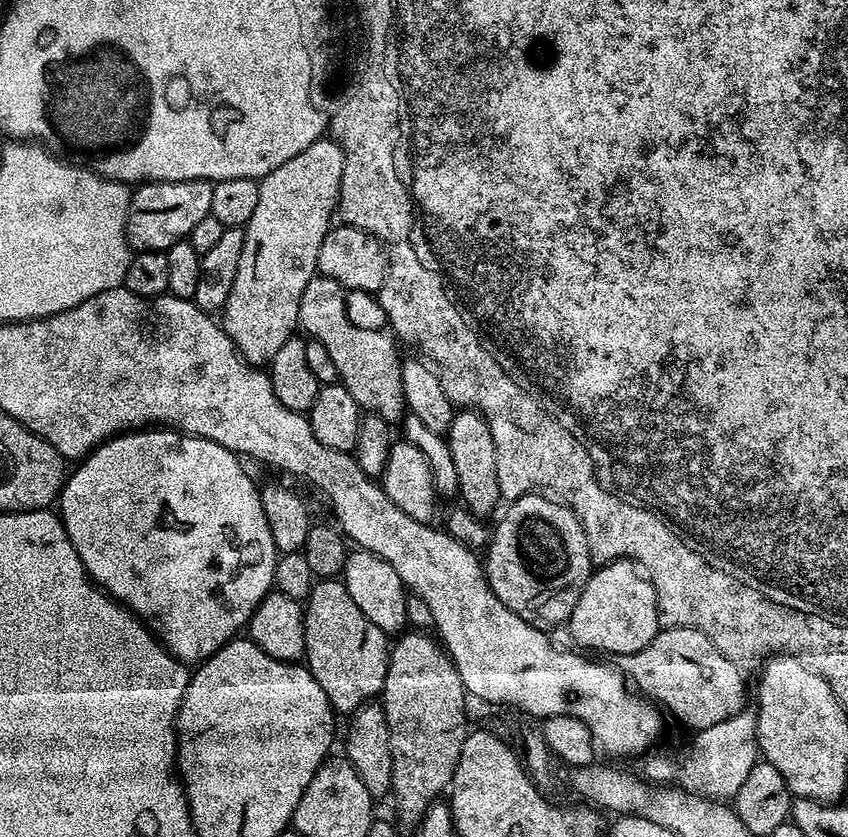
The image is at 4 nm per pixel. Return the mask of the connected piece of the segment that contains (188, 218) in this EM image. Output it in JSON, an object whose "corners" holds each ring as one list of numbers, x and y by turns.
{"corners":[[206,180,145,182,132,193,132,211,128,213,128,245,136,252,167,252,179,240,187,240,190,230,210,214,212,184]]}

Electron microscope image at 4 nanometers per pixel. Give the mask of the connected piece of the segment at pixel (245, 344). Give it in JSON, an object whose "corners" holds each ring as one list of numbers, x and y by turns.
{"corners":[[321,138,259,181,258,206,254,206,250,222,243,227,242,259,238,262,238,274,234,274,234,286,222,313,225,334,234,342,240,357,249,364,271,365,274,354,278,354,280,347,297,331,302,290,306,290,312,277,317,275,318,250,324,235,330,231,332,216,334,220,340,202,343,169,344,152,340,145,331,138]]}

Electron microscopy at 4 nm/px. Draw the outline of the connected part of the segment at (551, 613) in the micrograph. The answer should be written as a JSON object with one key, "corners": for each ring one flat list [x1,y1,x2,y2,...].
{"corners":[[529,494,527,496,518,496,511,501,512,504,508,509,503,509,504,517,497,522,496,528,491,529,490,539,486,545,486,551,488,551,488,560,483,561,484,573,488,575,488,585,492,587,492,593,505,604,510,610,514,610,514,614,518,614,518,618,522,618,528,624,533,624,536,628,543,628,545,630,553,630,559,626,567,625,569,618,572,617,572,611,574,606,578,606,578,598,582,594,582,590,586,586,586,582,594,571,594,565,592,563,592,555,590,554,590,546,586,542,586,534,584,533,584,527,582,522,575,516,572,509,567,504,561,502,559,499,553,498,548,494]]}

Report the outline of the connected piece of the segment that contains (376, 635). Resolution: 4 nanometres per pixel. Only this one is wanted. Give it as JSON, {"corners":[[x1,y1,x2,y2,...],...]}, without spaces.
{"corners":[[317,579,312,585,304,610,304,656,306,667,312,671,318,686,326,690,326,698,332,703,337,713,351,714,362,705,379,697,384,691,386,674,388,673,388,654,390,651,389,637,358,606,354,598,350,598,350,590,346,590,343,579]]}

